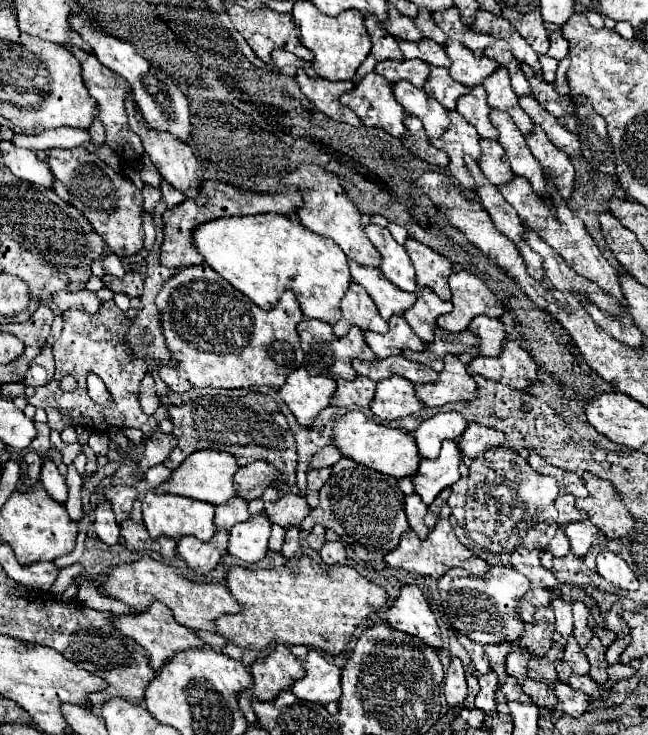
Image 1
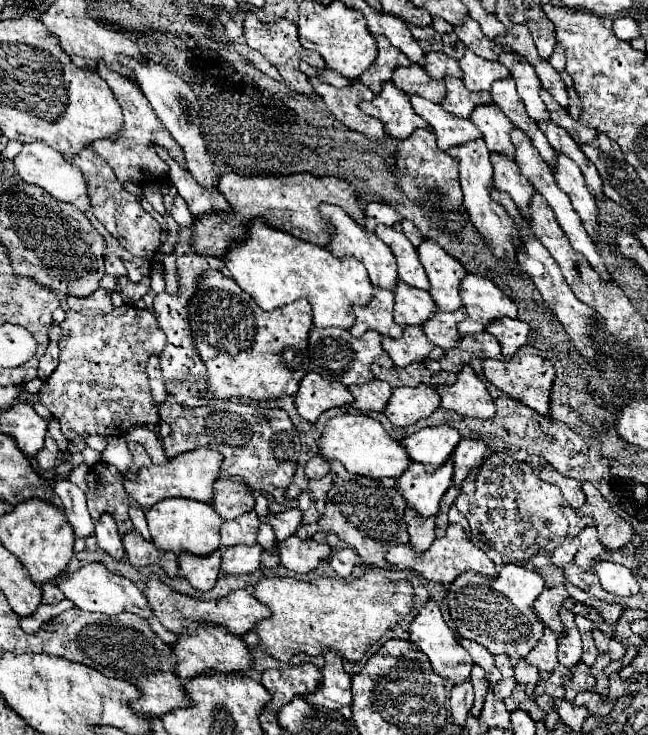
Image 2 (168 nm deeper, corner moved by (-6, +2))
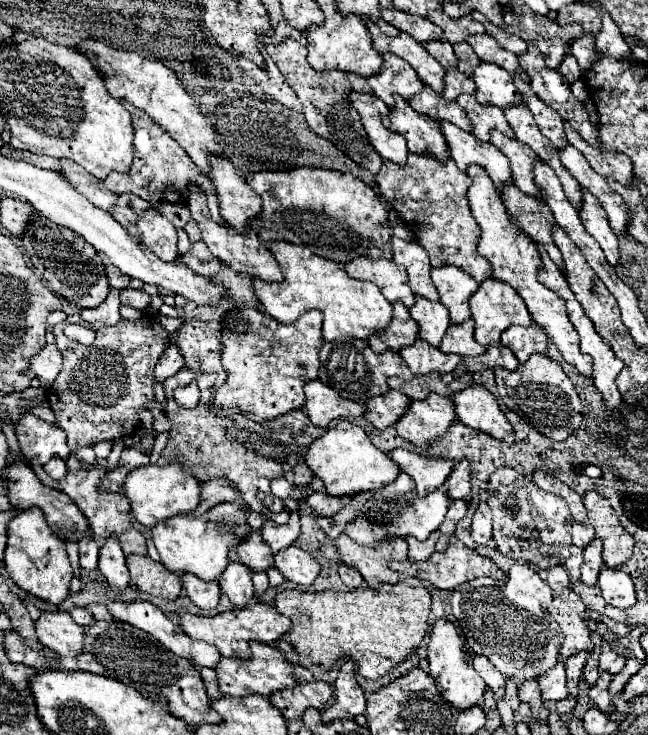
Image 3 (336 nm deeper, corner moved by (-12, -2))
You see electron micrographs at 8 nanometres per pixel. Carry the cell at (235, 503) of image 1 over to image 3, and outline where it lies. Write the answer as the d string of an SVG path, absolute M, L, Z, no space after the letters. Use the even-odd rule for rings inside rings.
M252 528L250 534L248 534L246 538L242 538L242 540L230 550L228 560L242 562L242 564L250 566L250 568L256 572L256 570L266 570L268 566L272 566L274 554L268 550L268 544L264 544L264 538L262 538L260 530Z

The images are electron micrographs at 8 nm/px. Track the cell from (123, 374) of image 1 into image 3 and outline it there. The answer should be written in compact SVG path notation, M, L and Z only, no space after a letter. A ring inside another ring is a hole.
M78 314L68 316L54 326L56 346L64 356L62 372L48 388L48 404L56 414L56 424L68 434L72 454L82 446L94 446L102 440L118 440L140 428L140 408L152 410L154 400L154 366L170 346L168 330L156 320L120 320L108 330L98 330L90 346L70 340L64 334L66 324L86 324Z

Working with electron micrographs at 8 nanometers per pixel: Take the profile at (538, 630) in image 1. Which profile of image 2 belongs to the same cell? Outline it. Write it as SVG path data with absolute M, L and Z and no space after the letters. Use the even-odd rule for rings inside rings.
M546 628L544 636L540 638L540 642L536 644L534 652L530 652L530 656L526 656L526 662L536 666L540 672L540 680L550 678L550 674L556 670L558 666L558 638Z

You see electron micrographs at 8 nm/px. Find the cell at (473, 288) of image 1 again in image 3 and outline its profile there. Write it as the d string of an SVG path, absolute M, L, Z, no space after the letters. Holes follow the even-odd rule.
M484 280L478 288L478 292L474 292L470 296L470 310L472 310L472 318L476 322L476 330L474 330L474 338L478 344L484 346L492 346L498 344L500 334L510 328L510 326L528 326L528 320L532 320L528 316L528 310L524 308L524 300L520 300L520 296L516 296L516 290L508 288L508 284L502 284L498 280Z

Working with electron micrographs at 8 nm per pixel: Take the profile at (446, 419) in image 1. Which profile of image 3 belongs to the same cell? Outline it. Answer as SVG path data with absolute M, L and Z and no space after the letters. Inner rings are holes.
M396 448L390 452L390 456L402 468L402 472L408 472L414 478L416 490L420 496L442 486L454 468L452 460L420 456L406 448Z

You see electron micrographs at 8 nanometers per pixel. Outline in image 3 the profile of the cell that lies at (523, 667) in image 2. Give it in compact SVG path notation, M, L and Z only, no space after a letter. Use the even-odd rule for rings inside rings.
M524 680L518 688L518 696L522 702L528 702L530 708L532 708L532 714L534 718L538 718L538 710L542 706L542 700L540 700L540 684L538 680Z

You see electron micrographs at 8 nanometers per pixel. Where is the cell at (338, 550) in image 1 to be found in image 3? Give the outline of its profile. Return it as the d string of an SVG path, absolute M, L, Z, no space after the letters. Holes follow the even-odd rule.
M340 564L340 566L338 566L338 574L340 574L342 582L344 582L346 586L350 586L350 588L358 588L358 586L362 584L360 572L354 570L354 568L350 568L350 566L346 566L346 564Z

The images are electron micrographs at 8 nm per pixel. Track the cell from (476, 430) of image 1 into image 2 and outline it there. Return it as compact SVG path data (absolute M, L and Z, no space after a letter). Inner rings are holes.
M460 440L458 442L458 446L452 454L452 464L454 464L452 482L456 488L462 486L464 478L468 476L468 472L472 468L482 464L486 452L488 452L488 448L482 448L482 444L478 444L478 440Z

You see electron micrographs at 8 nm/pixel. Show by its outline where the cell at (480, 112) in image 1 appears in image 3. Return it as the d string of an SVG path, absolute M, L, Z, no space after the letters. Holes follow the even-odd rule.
M496 130L490 132L490 142L492 142L500 152L504 152L504 156L510 160L514 184L516 184L522 192L540 198L540 192L538 192L536 184L534 184L534 174L532 174L532 162L534 162L534 158L536 158L536 154L532 152L532 148L528 148L528 146L524 146L520 140L508 138L508 136L504 136L502 132L496 132Z

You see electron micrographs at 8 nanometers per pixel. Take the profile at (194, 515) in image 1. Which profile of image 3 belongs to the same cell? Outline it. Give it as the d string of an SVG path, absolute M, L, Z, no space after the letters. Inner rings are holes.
M240 500L240 504L220 504L208 510L202 516L206 520L192 514L179 514L176 518L172 516L168 520L160 521L156 528L152 528L152 540L160 552L160 562L176 574L192 572L202 580L218 580L218 576L228 566L228 550L238 540L234 536L242 536L244 532L248 532L244 508L248 506L244 504L244 500Z

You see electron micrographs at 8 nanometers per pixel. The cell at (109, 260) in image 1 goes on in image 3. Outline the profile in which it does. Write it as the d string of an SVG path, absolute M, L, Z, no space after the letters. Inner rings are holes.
M104 262L106 266L106 274L108 274L108 280L110 280L110 288L128 288L130 284L130 276L124 276L124 272L120 272L112 262Z

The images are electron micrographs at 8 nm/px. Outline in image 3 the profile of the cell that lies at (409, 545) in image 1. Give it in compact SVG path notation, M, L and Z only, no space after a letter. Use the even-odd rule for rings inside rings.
M456 536L450 538L450 544L448 544L448 548L446 548L444 554L442 554L442 552L436 552L436 554L432 554L426 562L412 562L412 560L396 562L396 560L394 560L394 562L390 564L390 568L396 570L396 572L400 572L400 574L406 574L406 576L414 576L414 578L426 580L426 582L430 582L432 586L444 588L444 590L454 590L454 588L458 588L460 584L464 584L464 582L468 582L468 580L472 580L472 578L478 578L478 576L490 576L490 578L496 578L496 580L506 578L506 574L504 574L490 558L480 556L480 554L474 552L472 548L464 546Z

